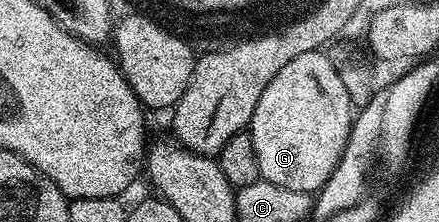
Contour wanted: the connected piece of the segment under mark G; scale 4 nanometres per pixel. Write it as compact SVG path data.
M324 52L304 53L291 59L291 63L267 83L263 95L259 95L259 103L255 103L255 115L249 121L247 132L255 147L260 180L292 191L316 194L327 183L344 153L354 116L355 106L349 99L347 87Z

